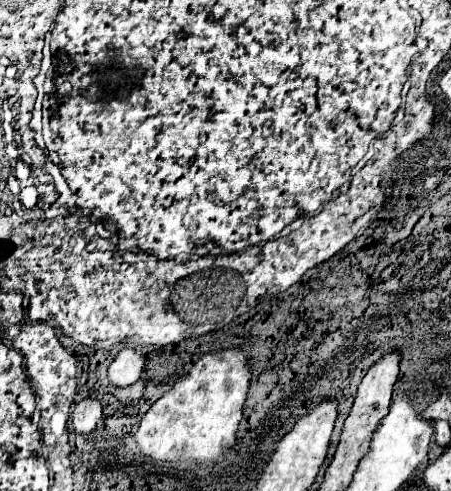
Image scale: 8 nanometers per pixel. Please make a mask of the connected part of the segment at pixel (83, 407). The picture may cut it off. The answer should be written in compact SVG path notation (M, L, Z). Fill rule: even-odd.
M84 398L84 400L80 400L72 410L74 432L76 434L90 434L96 428L102 414L103 407L96 399Z

